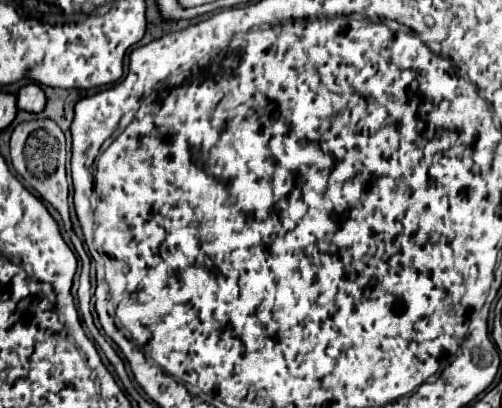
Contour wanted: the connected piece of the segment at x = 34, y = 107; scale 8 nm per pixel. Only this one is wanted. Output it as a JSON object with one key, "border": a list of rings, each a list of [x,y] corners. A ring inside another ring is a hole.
{"border":[[[28,83],[28,85],[20,87],[16,97],[18,97],[18,109],[26,109],[32,113],[40,113],[44,109],[44,103],[46,103],[42,87],[36,83]]]}

